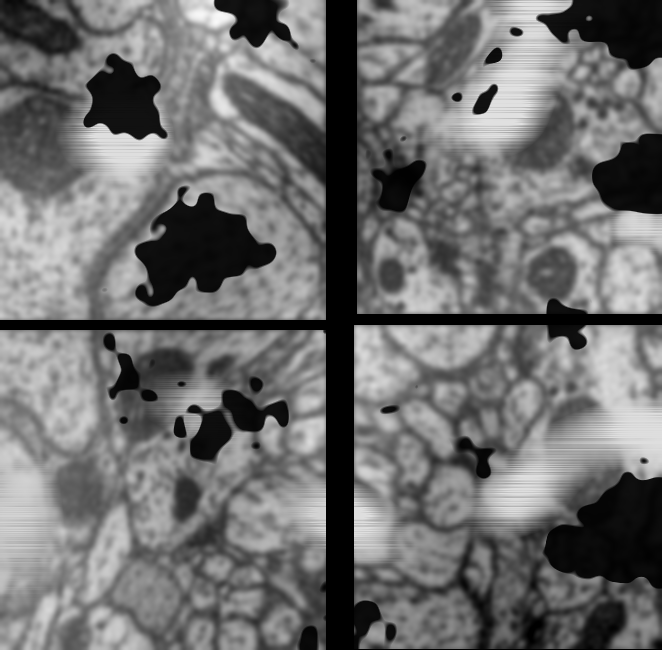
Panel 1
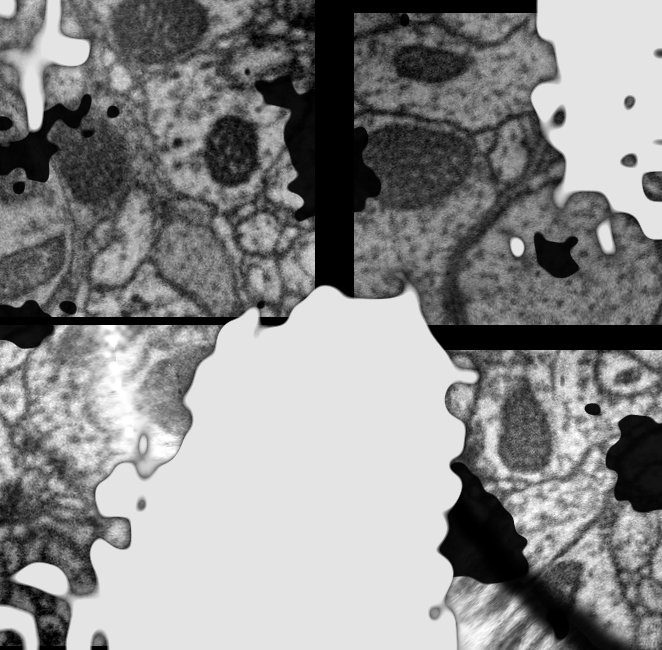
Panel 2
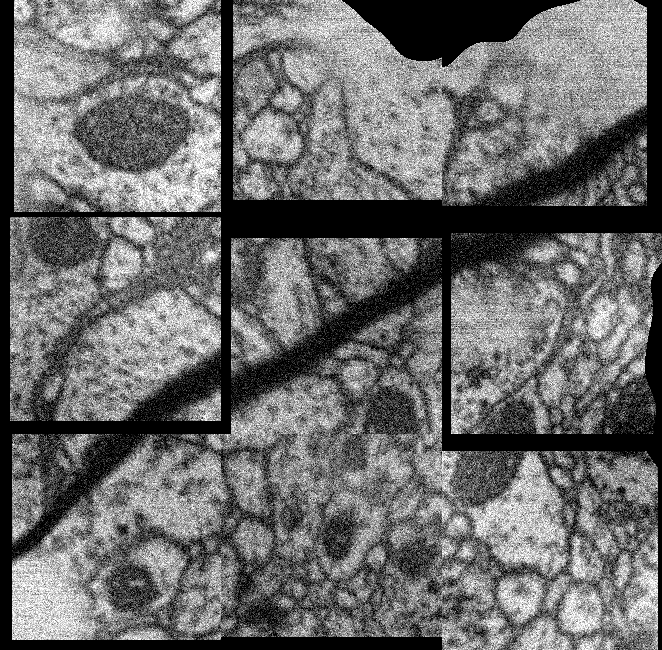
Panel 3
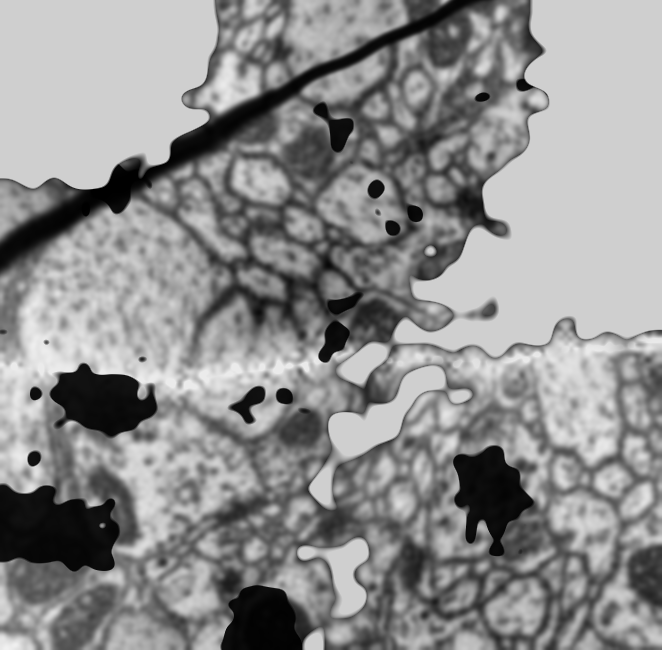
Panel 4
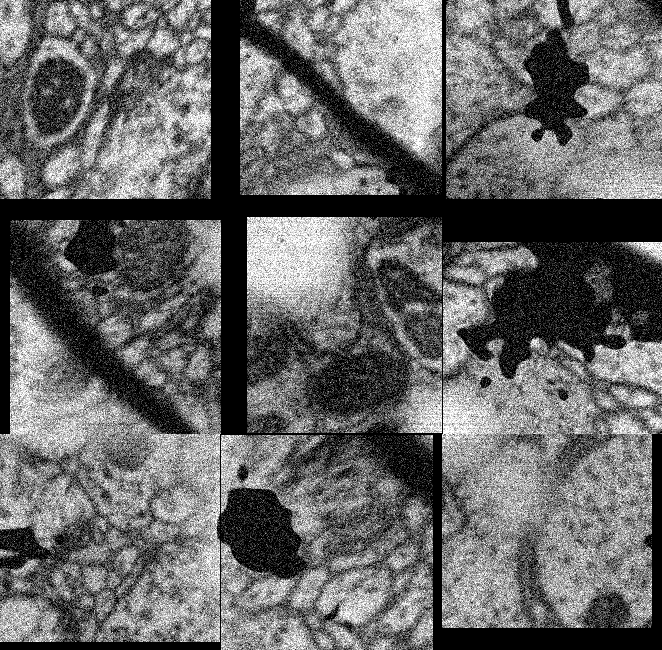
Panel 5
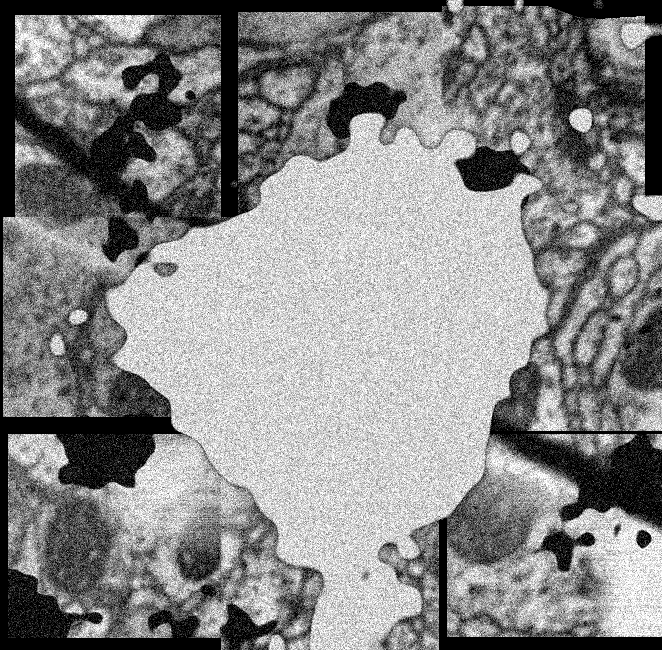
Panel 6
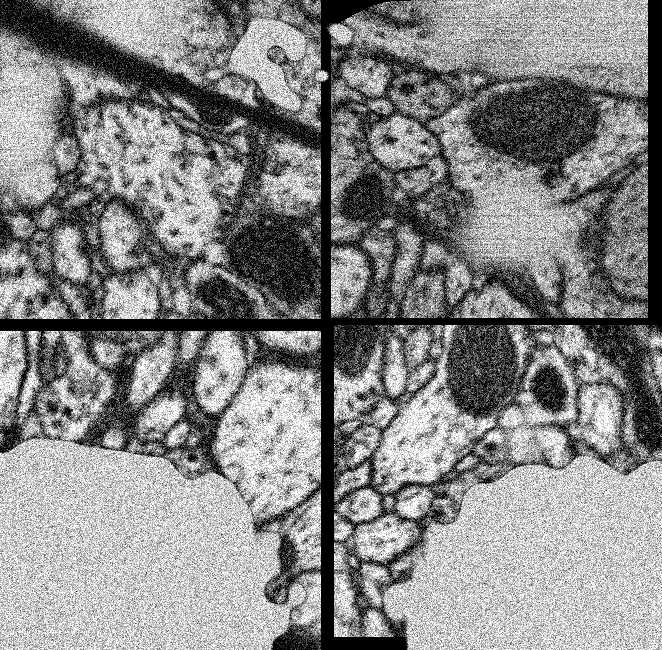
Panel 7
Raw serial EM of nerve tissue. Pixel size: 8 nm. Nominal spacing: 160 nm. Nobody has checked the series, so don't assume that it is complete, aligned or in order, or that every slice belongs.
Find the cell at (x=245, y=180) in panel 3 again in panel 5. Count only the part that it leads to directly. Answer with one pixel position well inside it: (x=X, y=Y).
(x=295, y=91)

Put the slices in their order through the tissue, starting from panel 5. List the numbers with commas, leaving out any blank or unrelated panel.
5, 4, 7, 3, 6, 2, 1

